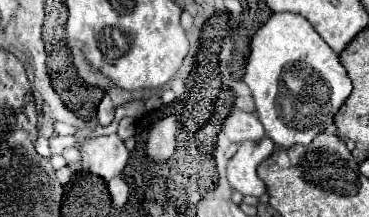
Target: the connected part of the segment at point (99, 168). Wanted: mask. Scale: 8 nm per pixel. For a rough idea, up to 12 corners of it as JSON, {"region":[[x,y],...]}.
{"region":[[118,134],[86,140],[84,170],[106,182],[120,176],[130,152]]}

